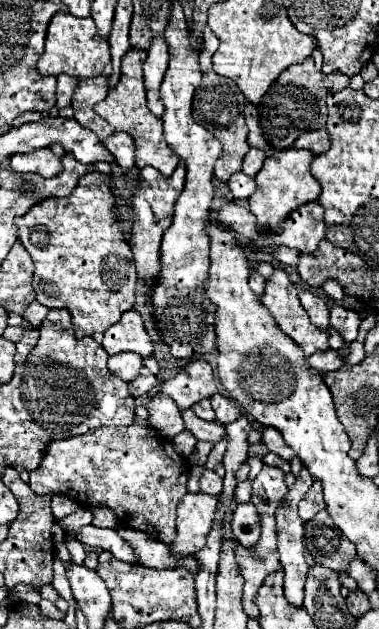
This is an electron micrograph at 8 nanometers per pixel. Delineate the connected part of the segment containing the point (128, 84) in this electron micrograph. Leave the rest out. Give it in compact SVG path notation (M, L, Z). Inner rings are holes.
M131 48L123 56L121 80L119 80L119 84L115 88L109 90L107 98L95 106L95 112L103 120L107 120L115 130L125 130L125 132L129 132L133 136L135 146L137 146L137 150L135 150L135 164L139 168L153 166L161 174L169 176L177 168L179 156L169 148L169 144L163 138L163 122L147 108L145 88L143 88L143 62L145 62L145 58L147 58L147 52L137 50L137 48Z

